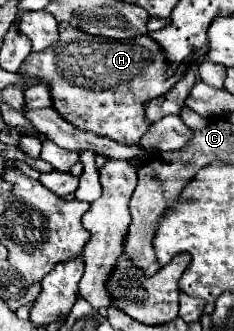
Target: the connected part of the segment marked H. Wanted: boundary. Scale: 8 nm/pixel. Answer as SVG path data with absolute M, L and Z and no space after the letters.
M59 22L59 42L51 46L51 50L43 52L31 52L21 66L17 74L27 76L31 80L41 80L49 86L53 108L61 118L71 122L75 128L83 132L93 132L97 136L107 136L119 144L139 144L141 136L145 134L150 122L145 119L145 102L151 98L157 98L171 90L175 82L183 76L187 66L181 64L175 76L167 78L167 62L163 56L163 50L157 42L153 42L149 36L139 36L133 40L107 40L103 36L91 36L69 22Z

